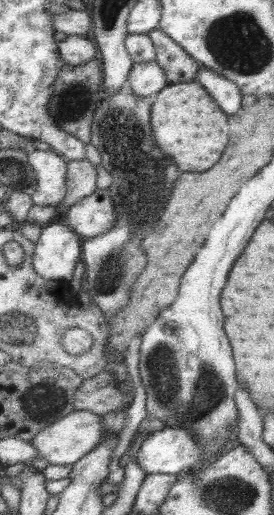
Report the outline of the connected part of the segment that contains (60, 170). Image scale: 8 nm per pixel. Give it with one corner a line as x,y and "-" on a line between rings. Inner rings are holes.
32,149
27,157
37,182
36,193
31,195
32,205
57,207
64,199
67,163
54,151

